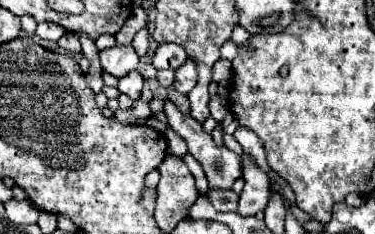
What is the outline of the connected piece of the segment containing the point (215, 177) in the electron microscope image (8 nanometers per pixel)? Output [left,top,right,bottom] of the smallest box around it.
[165,102,241,190]

